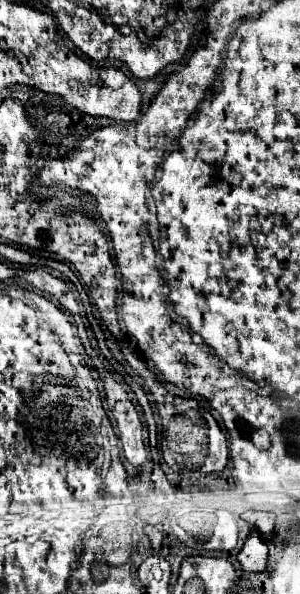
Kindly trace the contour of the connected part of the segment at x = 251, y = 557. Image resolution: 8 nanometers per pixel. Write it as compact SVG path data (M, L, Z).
M256 530L250 532L248 540L238 552L238 562L248 572L264 572L268 568L268 546Z

